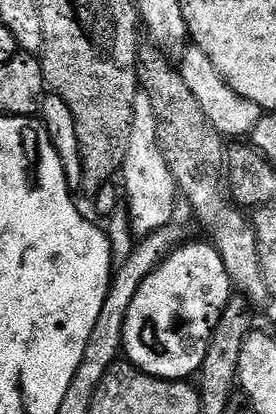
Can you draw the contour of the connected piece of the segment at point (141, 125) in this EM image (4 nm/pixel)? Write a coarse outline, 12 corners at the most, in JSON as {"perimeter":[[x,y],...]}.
{"perimeter":[[141,90],[122,166],[135,237],[175,221],[178,185]]}

